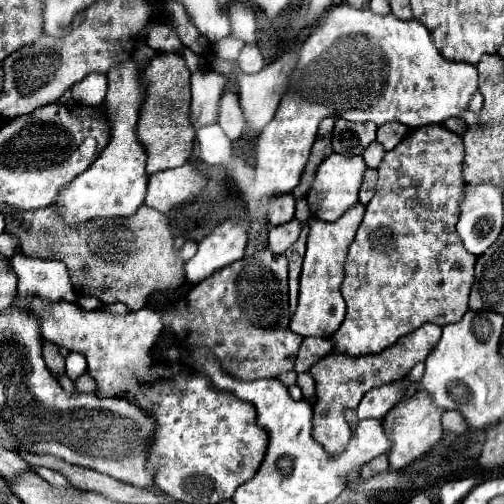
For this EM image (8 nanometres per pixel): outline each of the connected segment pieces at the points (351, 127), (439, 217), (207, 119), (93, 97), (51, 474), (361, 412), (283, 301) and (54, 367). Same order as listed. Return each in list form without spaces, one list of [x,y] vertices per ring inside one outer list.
[[[343,118],[335,120],[333,130],[333,150],[337,154],[361,154],[375,140],[377,126],[373,122],[347,122]]]
[[[439,124],[415,128],[401,144],[385,154],[377,168],[377,192],[365,206],[363,222],[357,228],[345,262],[341,294],[347,302],[347,316],[333,334],[337,352],[347,356],[377,354],[427,322],[445,326],[459,322],[467,312],[477,258],[465,250],[455,230],[465,192],[463,156],[461,136]]]
[[[195,72],[191,76],[191,106],[189,120],[195,130],[217,124],[219,102],[227,78],[217,72]]]
[[[91,73],[73,86],[73,102],[85,106],[99,106],[107,92],[107,76]]]
[[[37,468],[35,472],[39,472],[39,476],[43,476],[43,480],[47,480],[51,486],[55,488],[69,488],[69,482],[55,470],[49,470],[49,468]]]
[[[419,362],[409,372],[409,376],[405,376],[403,380],[397,380],[395,384],[385,384],[385,386],[369,390],[357,406],[359,420],[367,420],[367,418],[377,418],[379,420],[379,418],[383,418],[397,402],[401,402],[401,398],[407,394],[411,384],[421,380],[423,368],[425,368],[425,364]]]
[[[269,248],[245,256],[195,284],[175,310],[163,314],[165,326],[179,336],[183,346],[209,346],[221,360],[223,370],[241,380],[277,378],[293,370],[303,338],[289,330],[289,318],[287,258],[273,254]]]
[[[43,342],[43,360],[47,364],[47,368],[57,376],[57,374],[63,374],[65,370],[65,358],[61,356],[59,352],[59,346],[51,344],[51,342]]]

